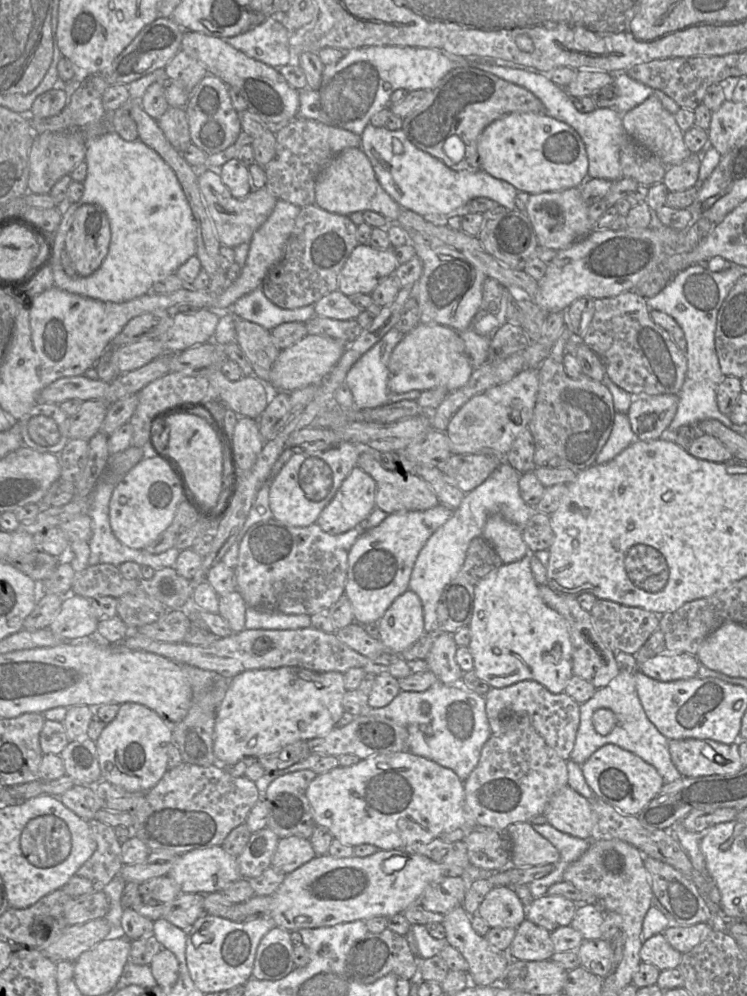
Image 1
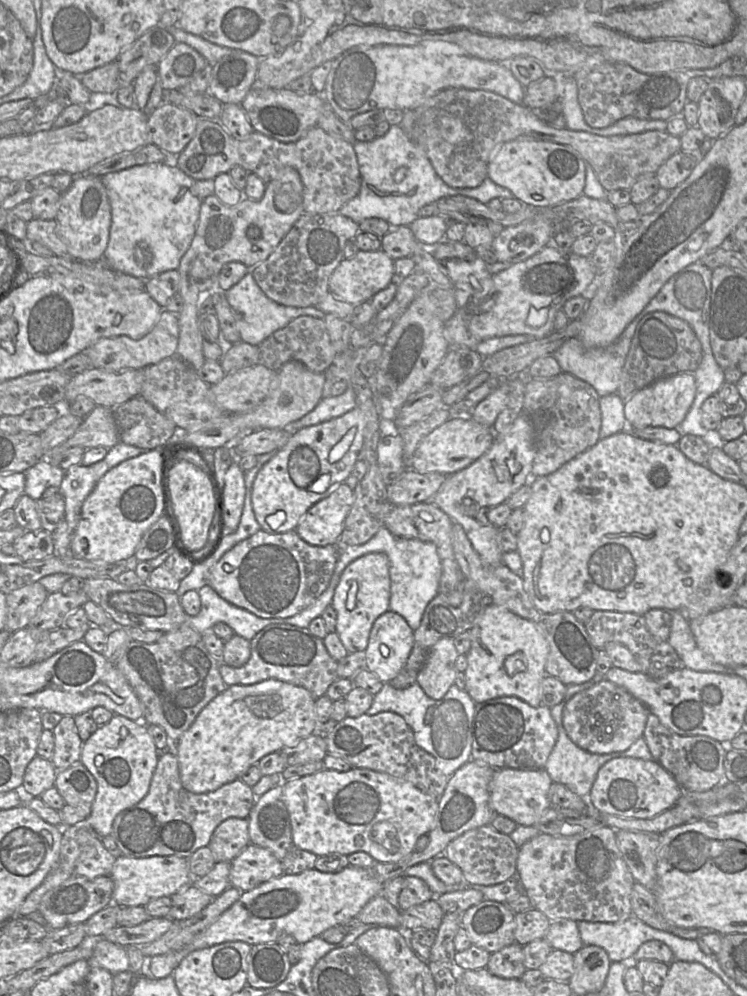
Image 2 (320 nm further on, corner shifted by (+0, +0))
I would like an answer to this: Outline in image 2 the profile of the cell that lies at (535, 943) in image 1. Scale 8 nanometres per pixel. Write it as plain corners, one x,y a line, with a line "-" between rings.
515,942
492,953
486,968
500,978
520,979
526,971
522,945

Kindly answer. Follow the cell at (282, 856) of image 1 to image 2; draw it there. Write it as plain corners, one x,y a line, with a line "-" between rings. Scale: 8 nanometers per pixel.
250,843
231,861
229,887
247,892
282,874
282,862
270,850

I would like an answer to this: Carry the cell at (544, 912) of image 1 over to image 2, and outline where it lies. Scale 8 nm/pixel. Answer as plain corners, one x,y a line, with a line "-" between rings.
530,908
515,915
515,942
526,945
534,940
543,939
551,921
539,910

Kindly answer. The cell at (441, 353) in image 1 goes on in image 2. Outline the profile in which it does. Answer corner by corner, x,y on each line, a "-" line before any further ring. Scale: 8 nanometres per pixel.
355,407
340,417
293,432
252,484
252,508
261,529
272,534
295,530
310,507
344,483
359,457
365,427
365,415

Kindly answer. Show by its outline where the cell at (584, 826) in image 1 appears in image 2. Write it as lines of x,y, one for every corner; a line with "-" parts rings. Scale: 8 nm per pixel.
544,768
498,769
489,783
490,807
495,814
510,818
517,825
533,826
551,807
548,794
552,783

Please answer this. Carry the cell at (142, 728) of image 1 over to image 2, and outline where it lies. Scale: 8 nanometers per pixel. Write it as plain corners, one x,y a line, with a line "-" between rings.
114,714
82,745
82,764
97,782
97,793
87,818
88,827
99,837
112,833
116,816
137,803
148,793
159,756
145,723

